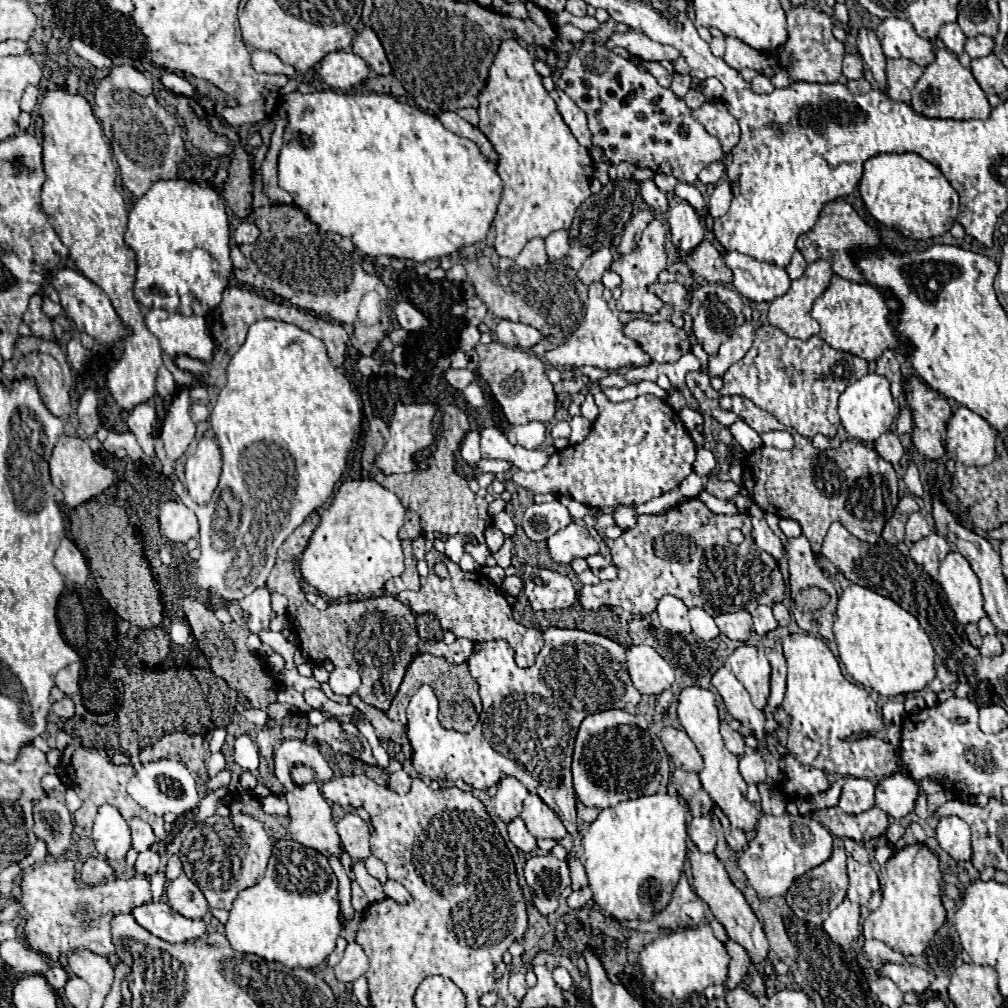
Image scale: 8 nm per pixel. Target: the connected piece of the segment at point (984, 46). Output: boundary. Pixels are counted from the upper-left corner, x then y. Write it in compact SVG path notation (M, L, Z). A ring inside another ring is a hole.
M978 35L966 41L966 53L970 57L986 57L994 49L994 39L986 35Z

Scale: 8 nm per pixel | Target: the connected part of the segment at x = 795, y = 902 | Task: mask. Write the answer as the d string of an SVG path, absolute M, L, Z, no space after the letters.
M834 847L828 861L822 865L806 871L802 877L798 877L792 887L786 893L786 901L790 909L796 913L798 919L808 921L812 925L822 925L830 913L830 897L834 893L846 893L848 889L848 875L846 875L846 853L842 847Z

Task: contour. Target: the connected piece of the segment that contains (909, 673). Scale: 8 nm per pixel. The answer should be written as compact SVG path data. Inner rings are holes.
M850 585L838 601L838 619L834 623L840 659L848 675L884 697L896 697L922 691L934 677L934 647L920 627L918 619L898 603L866 587Z

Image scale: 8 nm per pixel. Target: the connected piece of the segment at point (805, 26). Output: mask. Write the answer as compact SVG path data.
M792 7L788 13L788 41L786 41L786 69L792 81L808 83L836 83L842 75L844 45L832 35L832 19L812 7Z

